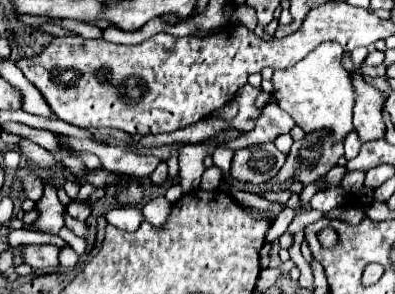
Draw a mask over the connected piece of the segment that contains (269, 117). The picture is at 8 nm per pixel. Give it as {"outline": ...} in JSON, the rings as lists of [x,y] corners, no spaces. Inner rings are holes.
{"outline":[[[269,101],[265,103],[265,107],[261,107],[257,127],[235,141],[229,141],[229,145],[233,149],[243,149],[249,145],[265,143],[265,141],[275,141],[275,137],[279,137],[281,133],[289,133],[293,125],[295,125],[293,117],[287,115],[279,105],[275,105],[275,101]]]}

